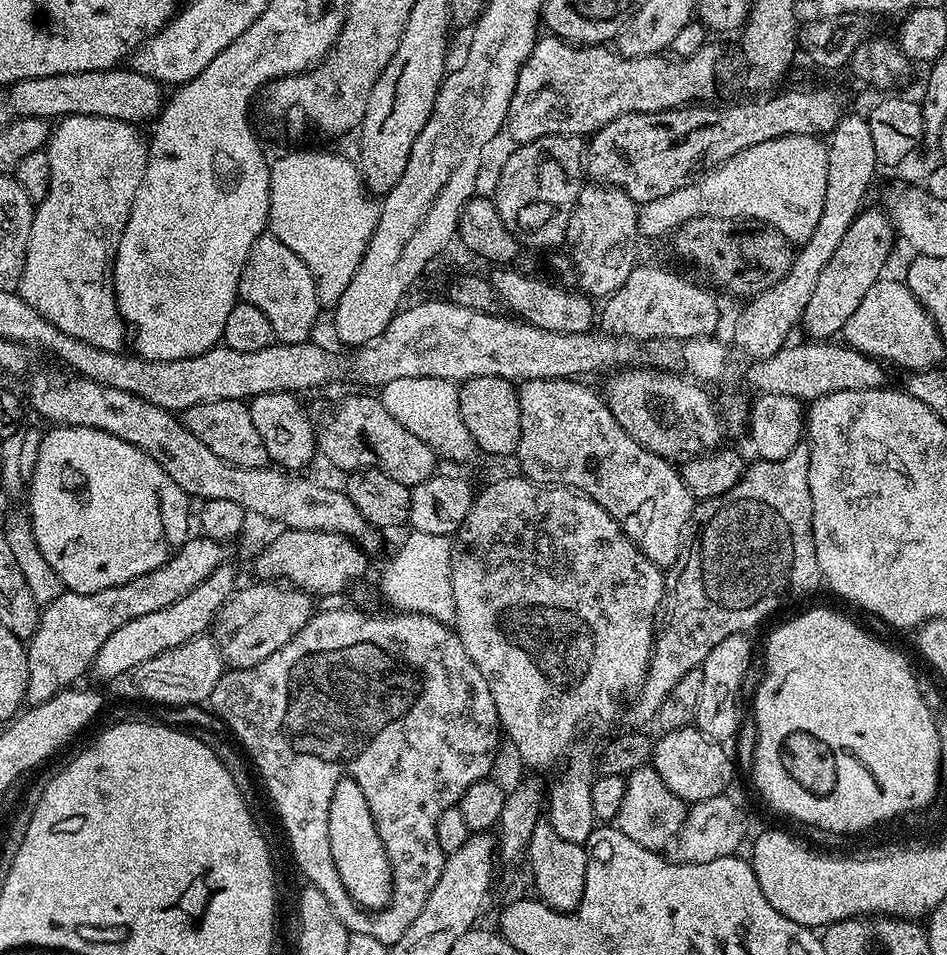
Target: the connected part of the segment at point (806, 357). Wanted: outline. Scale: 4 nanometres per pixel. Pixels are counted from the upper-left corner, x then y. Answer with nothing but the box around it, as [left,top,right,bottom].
[748,342,885,402]

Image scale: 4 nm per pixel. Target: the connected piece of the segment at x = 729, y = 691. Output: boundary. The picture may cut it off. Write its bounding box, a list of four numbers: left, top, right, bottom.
[695,635,752,742]

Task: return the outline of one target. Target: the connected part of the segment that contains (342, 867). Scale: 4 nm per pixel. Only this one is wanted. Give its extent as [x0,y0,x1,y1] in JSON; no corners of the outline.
[328,778,392,910]

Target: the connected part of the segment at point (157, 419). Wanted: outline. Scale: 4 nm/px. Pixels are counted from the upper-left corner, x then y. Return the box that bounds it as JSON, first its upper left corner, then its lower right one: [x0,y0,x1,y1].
[26,372,381,554]

